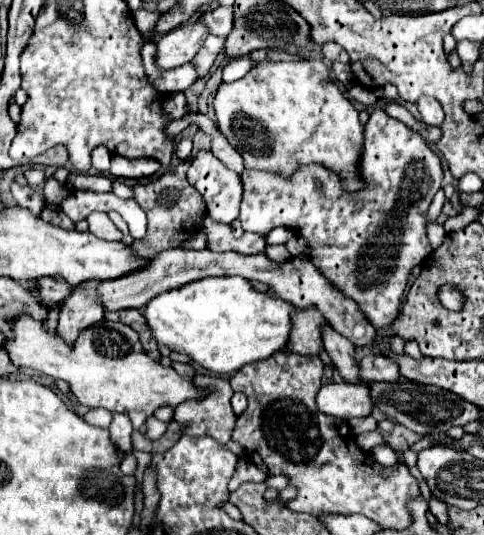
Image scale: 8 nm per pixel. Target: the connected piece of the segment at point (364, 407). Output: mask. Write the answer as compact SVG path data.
M331 382L323 384L317 392L317 406L323 410L323 414L351 420L357 416L367 416L371 412L371 398L365 386Z

